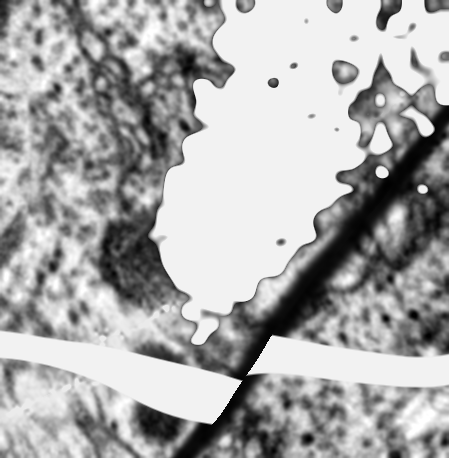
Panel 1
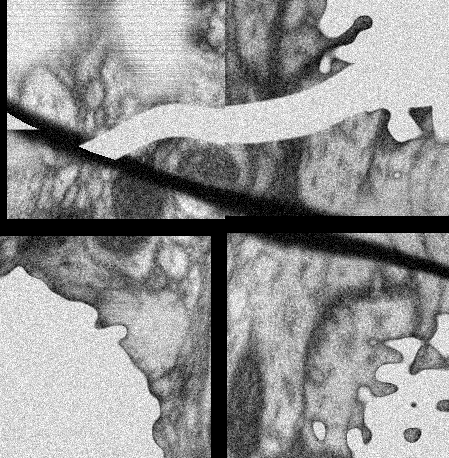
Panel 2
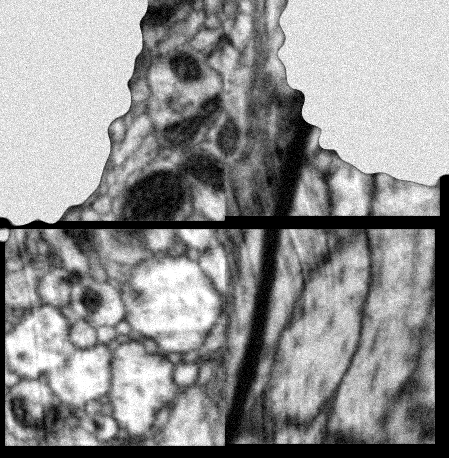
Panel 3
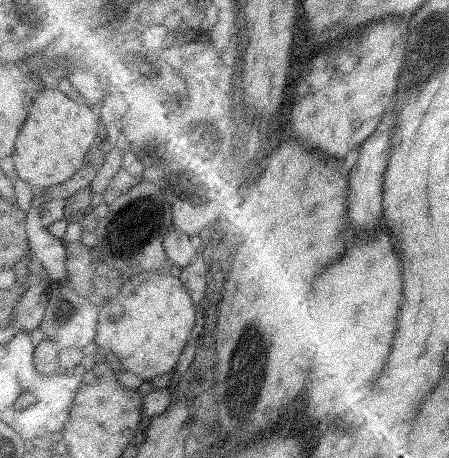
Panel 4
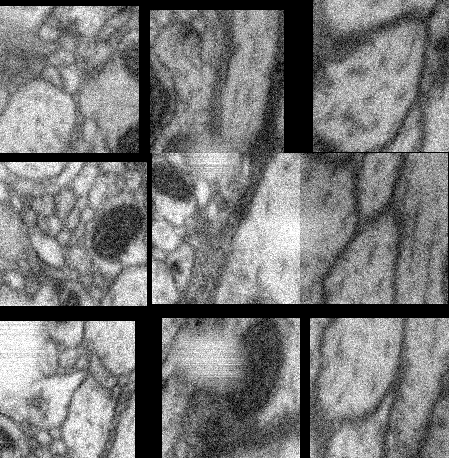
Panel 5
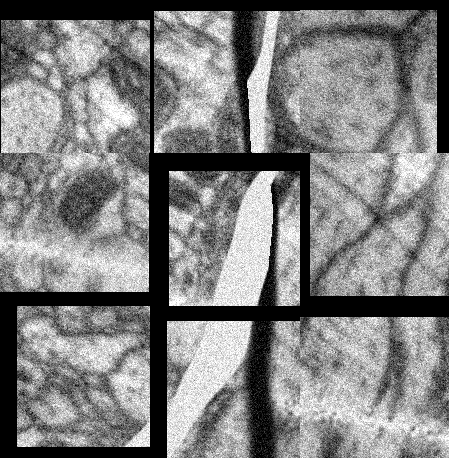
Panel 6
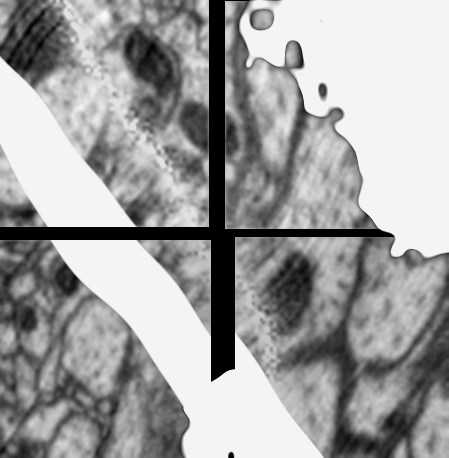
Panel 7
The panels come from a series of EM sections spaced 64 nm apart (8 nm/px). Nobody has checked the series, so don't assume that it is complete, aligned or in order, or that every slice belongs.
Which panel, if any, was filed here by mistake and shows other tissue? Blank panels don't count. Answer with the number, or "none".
1

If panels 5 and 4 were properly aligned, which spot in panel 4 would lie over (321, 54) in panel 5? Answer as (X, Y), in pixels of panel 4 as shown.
(307, 44)

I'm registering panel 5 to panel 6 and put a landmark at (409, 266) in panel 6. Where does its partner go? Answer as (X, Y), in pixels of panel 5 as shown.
(403, 256)

